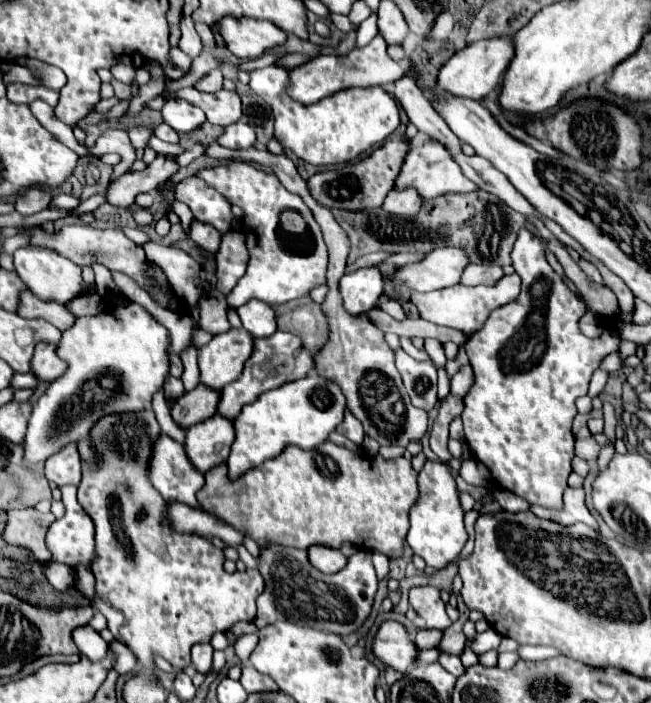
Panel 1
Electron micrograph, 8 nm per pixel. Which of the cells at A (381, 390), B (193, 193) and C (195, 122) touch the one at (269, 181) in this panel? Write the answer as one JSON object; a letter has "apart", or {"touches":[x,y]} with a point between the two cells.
{"A":{"touches":[295,195]},"B":{"touches":[214,188]},"C":"apart"}

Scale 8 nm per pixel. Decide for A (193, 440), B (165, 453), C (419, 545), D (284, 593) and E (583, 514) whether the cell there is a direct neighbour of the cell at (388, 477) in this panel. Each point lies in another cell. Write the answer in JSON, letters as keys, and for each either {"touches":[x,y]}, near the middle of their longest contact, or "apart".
{"A":{"touches":[214,466]},"B":{"touches":[198,490]},"C":{"touches":[413,506]},"D":{"touches":[284,545]},"E":"apart"}

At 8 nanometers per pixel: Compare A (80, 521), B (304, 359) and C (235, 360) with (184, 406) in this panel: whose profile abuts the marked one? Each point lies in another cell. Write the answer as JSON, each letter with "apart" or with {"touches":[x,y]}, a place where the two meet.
{"A":"apart","B":{"touches":[217,402]},"C":{"touches":[210,387]}}

